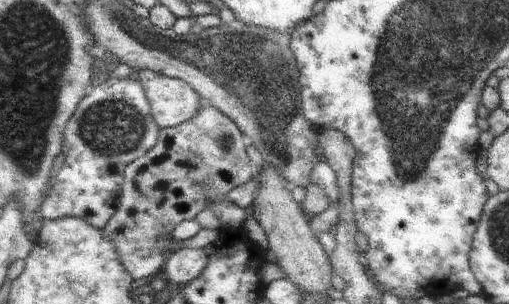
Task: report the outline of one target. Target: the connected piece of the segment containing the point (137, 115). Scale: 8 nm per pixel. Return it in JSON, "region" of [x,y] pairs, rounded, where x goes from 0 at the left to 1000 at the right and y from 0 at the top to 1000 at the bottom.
{"region":[[[263,243],[246,260],[216,257],[189,283],[159,326],[128,418],[124,474],[134,474],[136,490],[120,556],[108,576],[108,599],[79,678],[83,717],[100,724],[151,714],[200,753],[232,688],[246,549],[306,480],[312,438],[314,421],[297,375],[283,289]]]}

